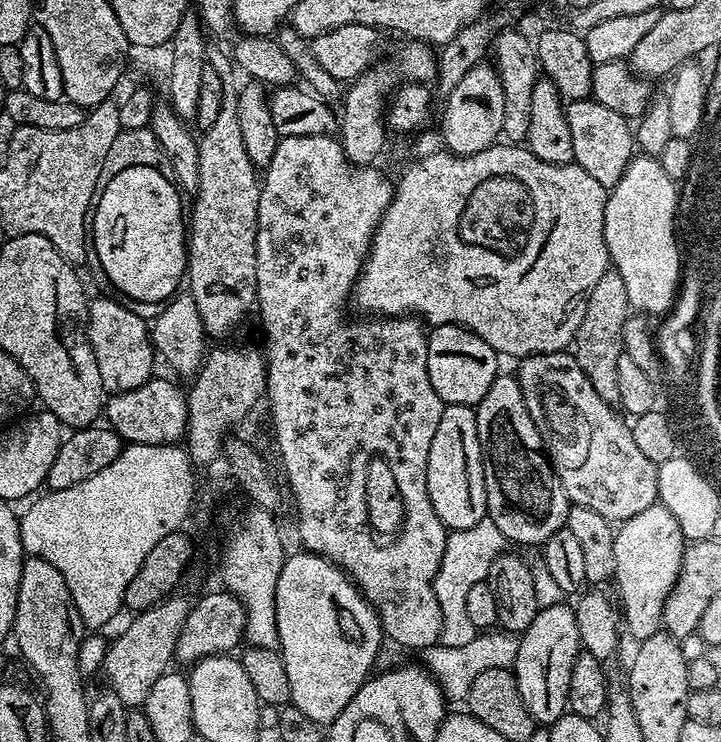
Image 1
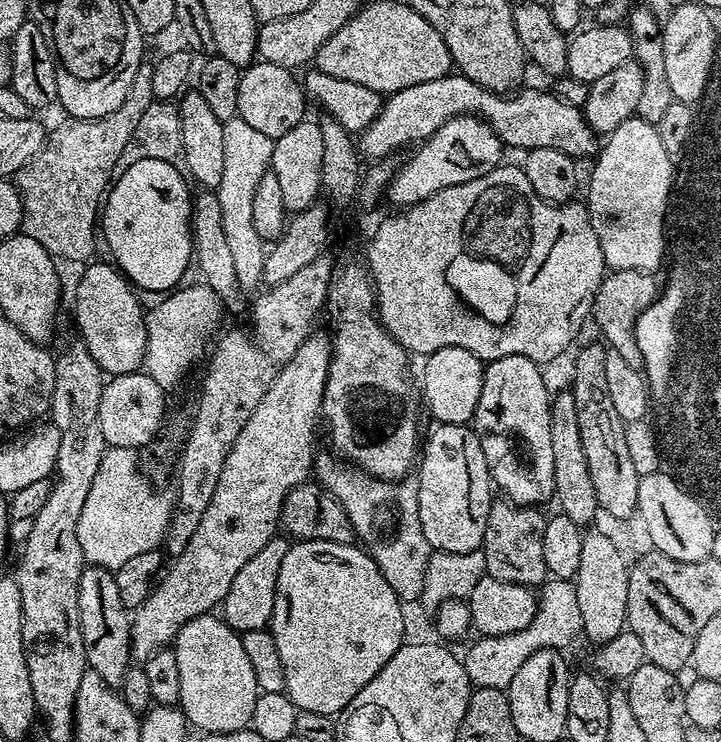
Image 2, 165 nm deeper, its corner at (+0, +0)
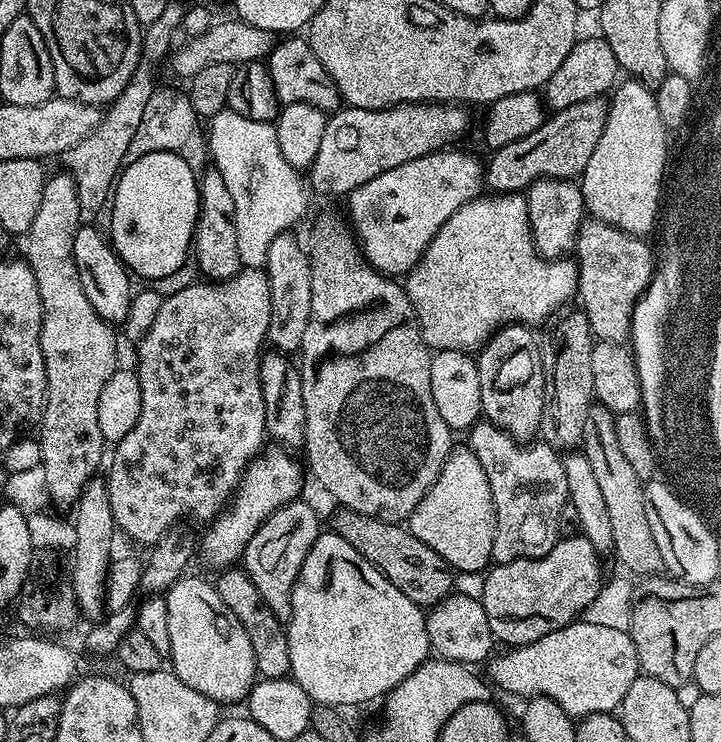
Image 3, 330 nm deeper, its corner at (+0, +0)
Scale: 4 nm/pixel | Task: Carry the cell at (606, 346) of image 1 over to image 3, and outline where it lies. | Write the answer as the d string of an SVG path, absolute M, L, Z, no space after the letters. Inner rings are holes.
M593 402L588 411L582 451L594 470L598 487L606 501L606 510L610 513L610 531L614 533L612 552L625 573L636 578L655 576L664 568L664 559L650 534L650 522L646 519L646 502L644 501L644 484L642 477L634 474L630 462L618 446L618 437L614 435L615 415L609 408L603 408L599 402Z

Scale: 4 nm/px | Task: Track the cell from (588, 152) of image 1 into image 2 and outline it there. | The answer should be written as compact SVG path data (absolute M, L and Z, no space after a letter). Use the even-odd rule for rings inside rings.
M459 74L434 78L418 86L406 86L406 90L391 93L383 101L378 118L366 131L359 133L359 151L363 155L365 152L368 156L374 156L370 158L384 158L391 148L427 140L434 130L438 130L438 126L442 126L442 122L450 118L477 114L488 121L507 147L509 144L512 148L527 150L538 146L554 146L573 158L592 158L599 153L602 144L596 141L597 129L584 115L579 103L571 104L552 92L524 91L515 94L491 92L478 86L478 82Z

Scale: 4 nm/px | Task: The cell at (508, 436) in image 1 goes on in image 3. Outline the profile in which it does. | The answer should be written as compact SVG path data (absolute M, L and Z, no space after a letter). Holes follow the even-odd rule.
M505 324L479 349L476 360L483 419L498 425L521 442L531 441L539 433L544 409L544 361L538 340L532 337L532 332L533 329L526 324Z

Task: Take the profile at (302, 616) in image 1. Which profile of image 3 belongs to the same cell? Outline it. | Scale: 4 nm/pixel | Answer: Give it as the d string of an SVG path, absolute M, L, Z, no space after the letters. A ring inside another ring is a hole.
M331 530L321 531L314 546L310 546L310 554L306 554L306 562L302 562L302 570L298 570L298 578L294 582L294 590L290 594L290 618L286 622L286 631L290 646L291 679L295 680L298 686L302 686L302 690L306 690L313 705L329 704L331 708L348 710L351 704L368 704L371 700L376 699L379 701L381 698L387 697L388 693L393 692L407 676L414 674L414 670L418 670L420 664L429 659L430 649L425 617L425 609L410 602L410 598L406 598L406 594L402 594L402 590L398 590L398 586L394 586L394 582L387 580L373 564L366 562L366 558L362 558L362 554L358 554L358 550L354 550L354 546L350 546L350 542L346 542L346 538L342 538Z

